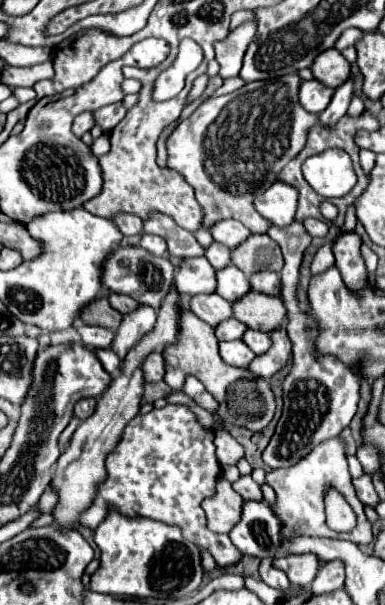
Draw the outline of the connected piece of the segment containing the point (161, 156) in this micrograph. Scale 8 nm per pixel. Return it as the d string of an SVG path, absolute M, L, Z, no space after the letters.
M178 119L171 123L167 128L163 130L161 133L161 136L159 137L159 140L157 142L157 163L160 167L165 168L167 166L167 152L165 147L165 142L169 134L173 132L173 130L178 125Z

